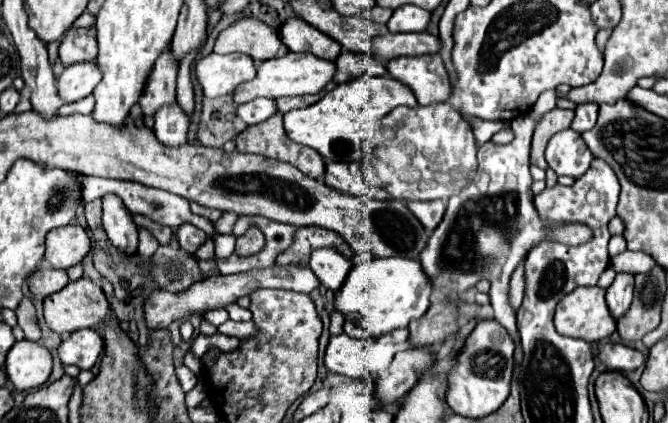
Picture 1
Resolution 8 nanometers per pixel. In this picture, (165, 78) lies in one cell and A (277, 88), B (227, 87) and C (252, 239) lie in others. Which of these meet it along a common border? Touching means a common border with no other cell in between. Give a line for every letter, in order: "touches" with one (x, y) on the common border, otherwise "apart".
A: apart
B: apart
C: apart

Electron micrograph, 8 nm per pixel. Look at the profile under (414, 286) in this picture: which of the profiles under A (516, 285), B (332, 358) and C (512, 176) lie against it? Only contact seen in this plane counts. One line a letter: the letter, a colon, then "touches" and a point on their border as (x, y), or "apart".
A: apart
B: touches (379, 336)
C: touches (426, 274)

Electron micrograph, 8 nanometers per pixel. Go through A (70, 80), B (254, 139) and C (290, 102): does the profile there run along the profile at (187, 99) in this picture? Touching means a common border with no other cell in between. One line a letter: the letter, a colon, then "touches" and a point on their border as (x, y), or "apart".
A: apart
B: apart
C: apart

